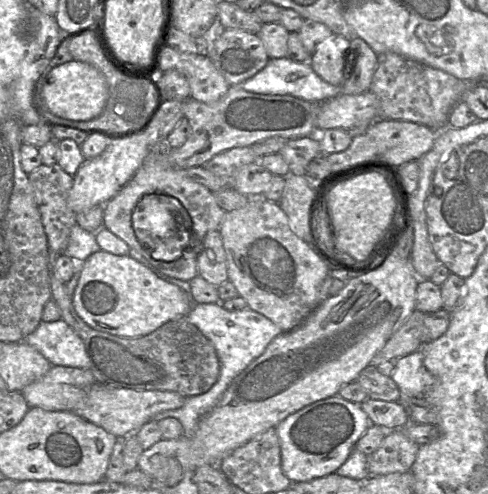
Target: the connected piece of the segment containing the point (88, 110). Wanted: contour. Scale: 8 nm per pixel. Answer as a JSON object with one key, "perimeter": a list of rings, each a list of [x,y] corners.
{"perimeter":[[[76,60],[55,67],[44,78],[40,76],[35,89],[39,91],[39,104],[42,101],[52,114],[73,121],[89,121],[98,117],[108,99],[104,75],[95,67]]]}

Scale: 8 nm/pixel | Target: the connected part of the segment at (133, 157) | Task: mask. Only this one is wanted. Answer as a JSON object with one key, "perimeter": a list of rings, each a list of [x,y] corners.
{"perimeter":[[[136,130],[126,136],[108,137],[110,142],[102,154],[93,159],[85,159],[73,176],[74,183],[67,199],[68,207],[75,214],[105,205],[128,183],[151,151],[145,138],[145,130]]]}

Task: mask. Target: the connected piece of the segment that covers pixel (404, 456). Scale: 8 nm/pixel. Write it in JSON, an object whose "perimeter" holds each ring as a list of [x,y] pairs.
{"perimeter":[[[401,429],[388,431],[380,447],[368,455],[368,471],[371,476],[408,472],[416,460],[418,449],[419,445],[410,440]]]}

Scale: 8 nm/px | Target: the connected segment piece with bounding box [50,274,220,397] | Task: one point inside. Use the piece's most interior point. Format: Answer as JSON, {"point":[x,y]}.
{"point":[178,357]}

